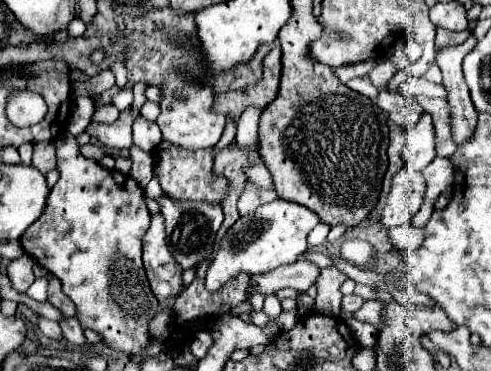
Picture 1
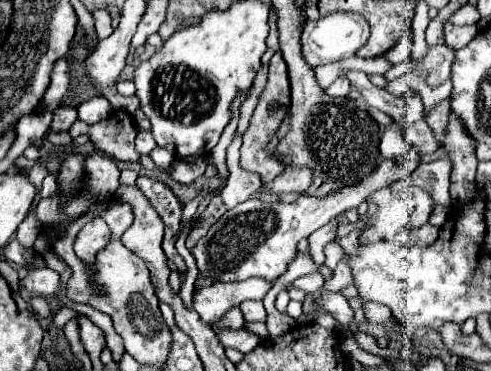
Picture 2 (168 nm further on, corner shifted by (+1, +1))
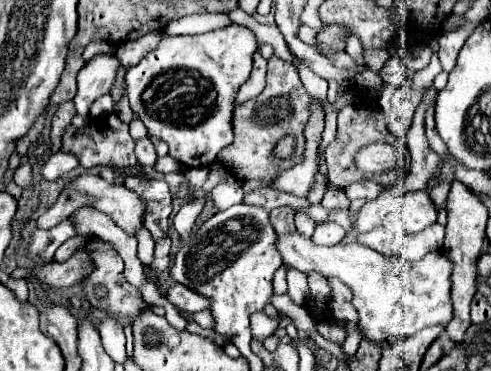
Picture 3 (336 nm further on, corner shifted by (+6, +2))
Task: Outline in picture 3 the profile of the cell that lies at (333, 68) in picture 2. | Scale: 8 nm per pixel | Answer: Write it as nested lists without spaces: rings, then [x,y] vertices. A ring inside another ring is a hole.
[[[272,55],[268,59],[268,75],[266,75],[266,89],[252,101],[246,101],[234,109],[234,141],[218,153],[218,161],[236,177],[236,179],[264,179],[272,181],[280,171],[296,165],[302,161],[304,151],[304,125],[310,115],[310,101],[306,99],[292,99],[296,95],[304,97],[306,89],[302,87],[298,69],[282,61],[280,57]],[[294,135],[296,137],[296,151],[290,159],[280,159],[274,155],[274,147],[280,139]]]

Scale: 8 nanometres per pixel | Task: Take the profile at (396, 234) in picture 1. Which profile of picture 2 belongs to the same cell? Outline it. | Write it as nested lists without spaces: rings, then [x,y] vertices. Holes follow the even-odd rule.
[[[425,224],[419,230],[411,230],[411,242],[417,244],[417,246],[429,246],[429,244],[433,244],[439,238],[439,232],[441,232],[439,226]]]

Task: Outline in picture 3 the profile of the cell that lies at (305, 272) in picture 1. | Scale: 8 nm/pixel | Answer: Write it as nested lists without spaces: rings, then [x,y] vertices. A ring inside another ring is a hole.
[[[176,283],[176,285],[170,285],[168,291],[166,291],[166,299],[184,309],[184,311],[190,311],[190,313],[196,313],[196,311],[204,311],[204,309],[210,309],[210,299],[208,297],[202,297],[200,293]]]

